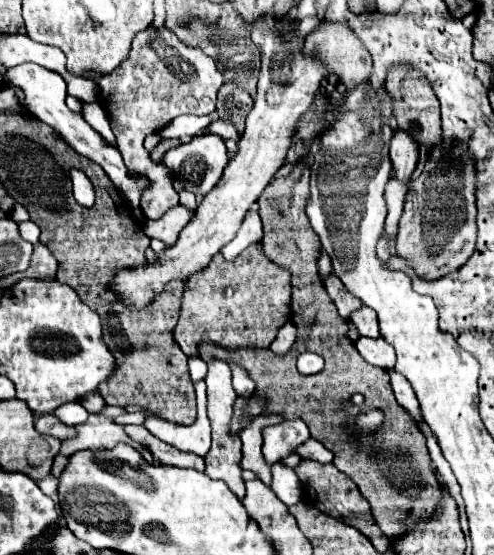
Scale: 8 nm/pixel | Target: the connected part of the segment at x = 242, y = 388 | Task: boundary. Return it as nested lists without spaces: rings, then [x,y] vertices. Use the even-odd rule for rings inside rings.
[[[230,363],[229,366],[232,371],[232,384],[236,393],[238,395],[252,395],[256,389],[255,382],[238,365]]]

